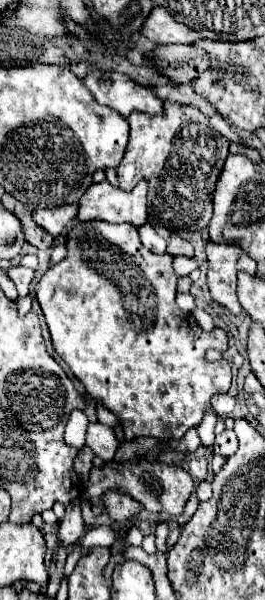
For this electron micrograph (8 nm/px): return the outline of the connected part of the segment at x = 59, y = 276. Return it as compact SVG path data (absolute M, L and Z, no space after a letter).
M73 221L73 229L69 231L69 237L67 237L67 257L49 267L45 271L45 275L41 277L41 281L37 283L35 287L35 293L37 293L37 301L43 309L43 315L47 319L47 327L49 327L49 333L51 333L51 339L53 339L53 347L55 351L65 359L65 363L69 365L69 369L73 371L73 375L85 385L87 393L103 407L107 407L111 413L117 415L117 419L121 421L121 427L123 427L123 433L125 433L125 439L131 441L131 439L137 439L137 437L157 437L157 439L181 439L185 435L187 429L191 427L197 427L207 411L207 407L211 405L211 397L213 395L225 395L229 391L229 385L231 385L231 367L225 363L225 361L217 361L217 363L207 363L205 361L205 353L207 349L218 350L224 353L228 349L228 337L227 333L223 329L213 329L211 333L205 333L201 331L195 321L193 321L193 327L185 325L185 315L181 313L181 309L177 307L175 303L175 295L177 295L177 277L175 277L175 271L173 271L173 255L169 253L163 253L163 255L155 255L153 251L149 251L141 239L139 239L139 231L135 229L135 225L127 225L127 223L121 223L121 225L111 225L107 221Z

